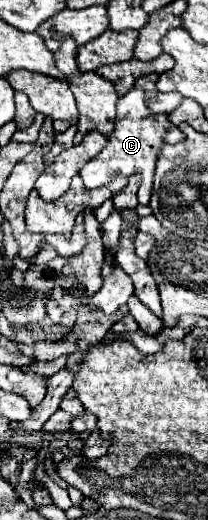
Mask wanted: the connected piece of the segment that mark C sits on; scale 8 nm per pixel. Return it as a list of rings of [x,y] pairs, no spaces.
[[[132,88],[126,96],[122,96],[118,100],[118,114],[116,114],[114,122],[116,122],[116,130],[108,138],[110,144],[102,150],[100,156],[96,156],[96,160],[90,160],[90,164],[86,164],[86,168],[82,168],[82,172],[80,172],[80,176],[84,180],[84,186],[92,190],[92,188],[108,184],[116,176],[142,174],[142,178],[146,182],[142,204],[148,204],[150,202],[150,192],[152,192],[154,166],[156,166],[158,152],[160,152],[162,144],[178,144],[186,136],[178,126],[174,126],[168,120],[168,114],[154,114],[154,112],[148,110],[148,106],[144,104],[144,92],[140,88]]]

